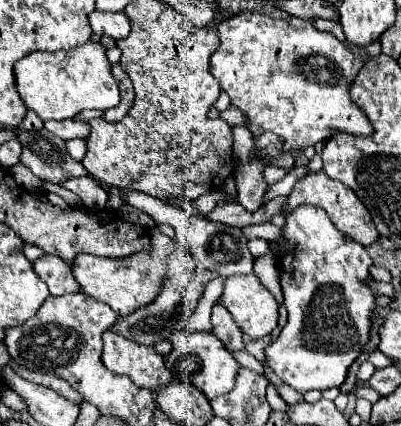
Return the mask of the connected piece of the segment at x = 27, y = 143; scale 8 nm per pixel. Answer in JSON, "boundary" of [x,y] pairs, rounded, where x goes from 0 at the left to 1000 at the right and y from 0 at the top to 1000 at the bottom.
{"boundary":[[[112,300],[92,310],[42,310],[42,319],[57,343],[52,385],[92,418],[127,432],[157,432],[177,413],[217,411],[207,385],[167,362],[162,333]]]}

